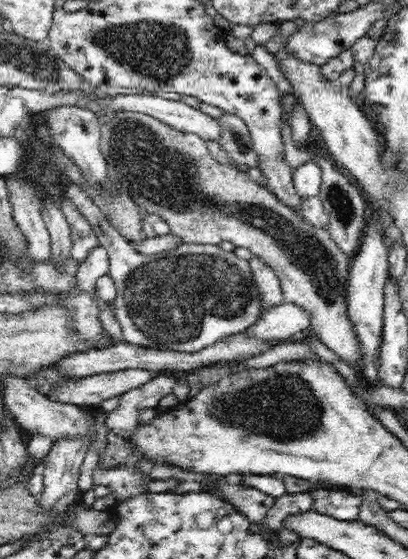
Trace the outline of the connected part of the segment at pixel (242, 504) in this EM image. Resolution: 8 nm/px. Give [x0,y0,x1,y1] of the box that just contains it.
[208,477,276,523]

